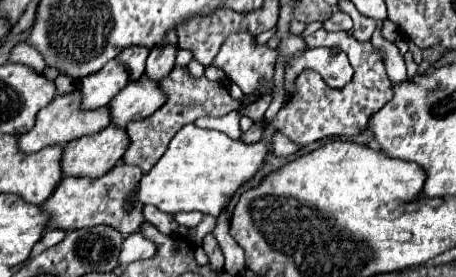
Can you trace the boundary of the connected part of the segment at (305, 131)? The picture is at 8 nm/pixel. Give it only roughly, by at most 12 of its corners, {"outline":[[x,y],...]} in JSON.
{"outline":[[323,28],[355,74],[331,88],[303,70],[269,122],[299,146],[357,136],[393,94],[379,52]]}

